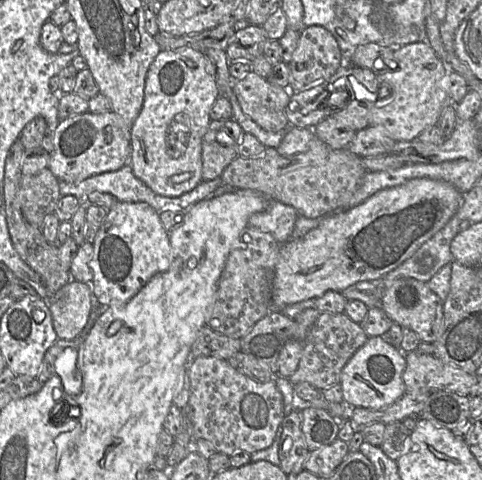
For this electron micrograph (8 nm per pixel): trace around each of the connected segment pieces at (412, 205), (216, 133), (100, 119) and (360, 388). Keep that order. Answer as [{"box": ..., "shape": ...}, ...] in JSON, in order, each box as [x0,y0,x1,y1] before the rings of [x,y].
[{"box":[272,178,463,312],"shape":[[[414,178],[380,190],[353,208],[323,217],[320,224],[302,238],[280,245],[272,282],[272,311],[282,312],[288,305],[317,299],[327,291],[341,292],[361,281],[380,281],[442,229],[457,213],[462,200],[463,195],[446,181]]]},{"box":[202,118,244,181],"shape":[[[232,118],[211,120],[202,141],[202,179],[210,181],[222,173],[238,154],[239,141],[244,131]]]},{"box":[48,111,131,183],"shape":[[[114,111],[74,115],[59,121],[54,130],[53,151],[50,153],[48,168],[59,181],[79,183],[84,179],[103,172],[117,171],[129,164],[131,156],[131,129],[128,129],[123,120]]]},{"box":[340,336,406,410],"shape":[[[380,336],[369,337],[349,359],[341,372],[340,384],[344,401],[354,407],[373,410],[390,406],[406,393],[403,381],[405,368],[406,353]]]}]

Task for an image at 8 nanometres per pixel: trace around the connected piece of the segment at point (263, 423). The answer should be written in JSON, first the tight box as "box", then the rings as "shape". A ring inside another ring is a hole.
{"box":[189,356,285,457],"shape":[[[201,356],[189,362],[189,381],[194,440],[205,439],[217,452],[229,457],[237,451],[252,454],[271,446],[285,418],[283,396],[275,379],[256,382],[235,370],[227,360]]]}

